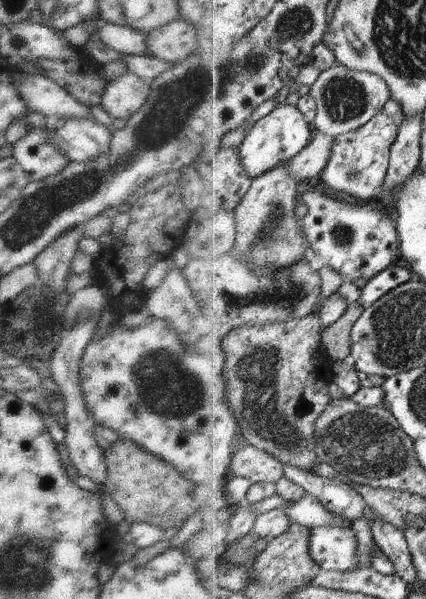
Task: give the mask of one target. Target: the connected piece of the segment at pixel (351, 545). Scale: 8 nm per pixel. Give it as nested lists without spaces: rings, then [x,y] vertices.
[[[352,526],[312,529],[311,551],[324,570],[352,572],[362,568],[359,536]]]

